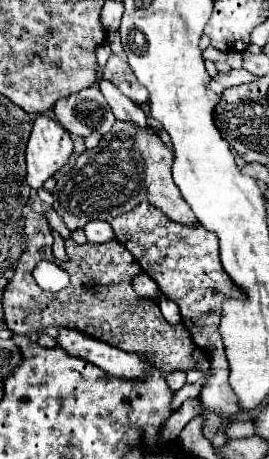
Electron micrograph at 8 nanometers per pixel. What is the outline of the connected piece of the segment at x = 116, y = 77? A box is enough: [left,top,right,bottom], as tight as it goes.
[102,32,148,104]

